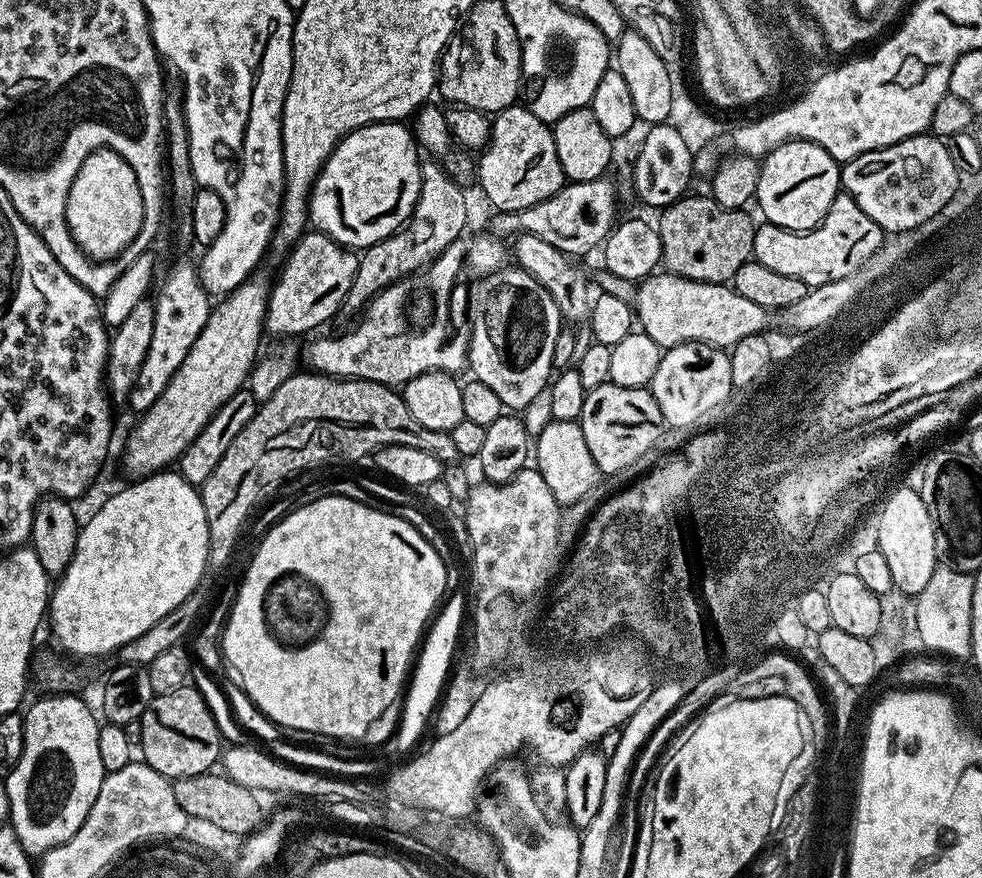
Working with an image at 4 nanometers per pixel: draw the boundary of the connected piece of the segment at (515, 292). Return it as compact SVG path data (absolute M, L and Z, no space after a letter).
M519 266L502 267L489 276L480 276L477 281L468 296L468 320L472 323L472 333L468 336L467 367L468 364L472 367L471 375L482 382L482 386L490 386L505 409L528 408L539 396L541 399L545 395L554 376L554 342L558 342L562 330L560 310L551 294Z

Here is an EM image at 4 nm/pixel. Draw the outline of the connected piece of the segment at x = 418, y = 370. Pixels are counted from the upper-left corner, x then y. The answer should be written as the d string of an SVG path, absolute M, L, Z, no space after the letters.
M421 271L413 272L411 276L403 276L396 284L391 284L388 288L381 288L371 300L368 301L363 309L360 321L353 326L349 332L344 332L341 336L320 336L308 349L304 352L304 360L309 369L314 372L321 373L325 376L338 376L349 380L369 380L370 382L378 382L389 386L403 386L408 383L410 378L414 378L423 372L446 372L449 374L459 373L459 368L462 360L456 356L452 356L452 312L448 307L451 306L453 297L448 290L448 284L452 284L452 276L448 276L448 280L428 280L428 276Z

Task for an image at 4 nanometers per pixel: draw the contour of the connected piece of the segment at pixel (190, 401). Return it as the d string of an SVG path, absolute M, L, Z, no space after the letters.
M256 274L213 307L206 326L202 326L202 334L198 334L194 346L182 358L182 366L178 366L160 397L137 419L140 421L136 429L128 436L124 468L129 477L143 478L175 465L212 415L234 393L241 391L258 360L256 351L260 348L260 335L266 332L264 315L268 313L269 295L269 281Z

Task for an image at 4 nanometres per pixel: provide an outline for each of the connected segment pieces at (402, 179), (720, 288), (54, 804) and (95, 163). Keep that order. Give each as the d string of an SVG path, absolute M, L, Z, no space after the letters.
M400 122L367 124L341 138L312 184L312 194L308 198L308 218L315 231L324 232L331 240L337 240L346 248L363 250L385 240L408 223L420 197L422 159L413 133L404 127Z
M667 270L639 281L634 301L634 316L639 327L661 350L679 344L709 344L730 350L742 338L761 335L768 324L769 309L742 298L728 284L698 282L675 276Z
M44 694L41 700L27 705L28 712L24 718L24 745L22 758L7 773L2 786L8 795L12 829L16 831L20 845L29 857L39 858L54 846L64 843L73 836L86 822L86 814L90 814L90 806L94 806L94 798L98 798L98 790L106 775L102 766L102 754L98 754L98 734L101 721L97 713L87 708L76 694Z
M90 142L84 162L74 174L72 192L68 198L68 204L64 206L64 226L68 232L68 238L72 246L80 252L82 260L92 266L108 266L108 264L120 264L124 252L128 252L140 238L146 222L146 198L142 192L142 186L138 182L136 172L126 164L126 160L118 154L118 148L108 148L104 142Z

